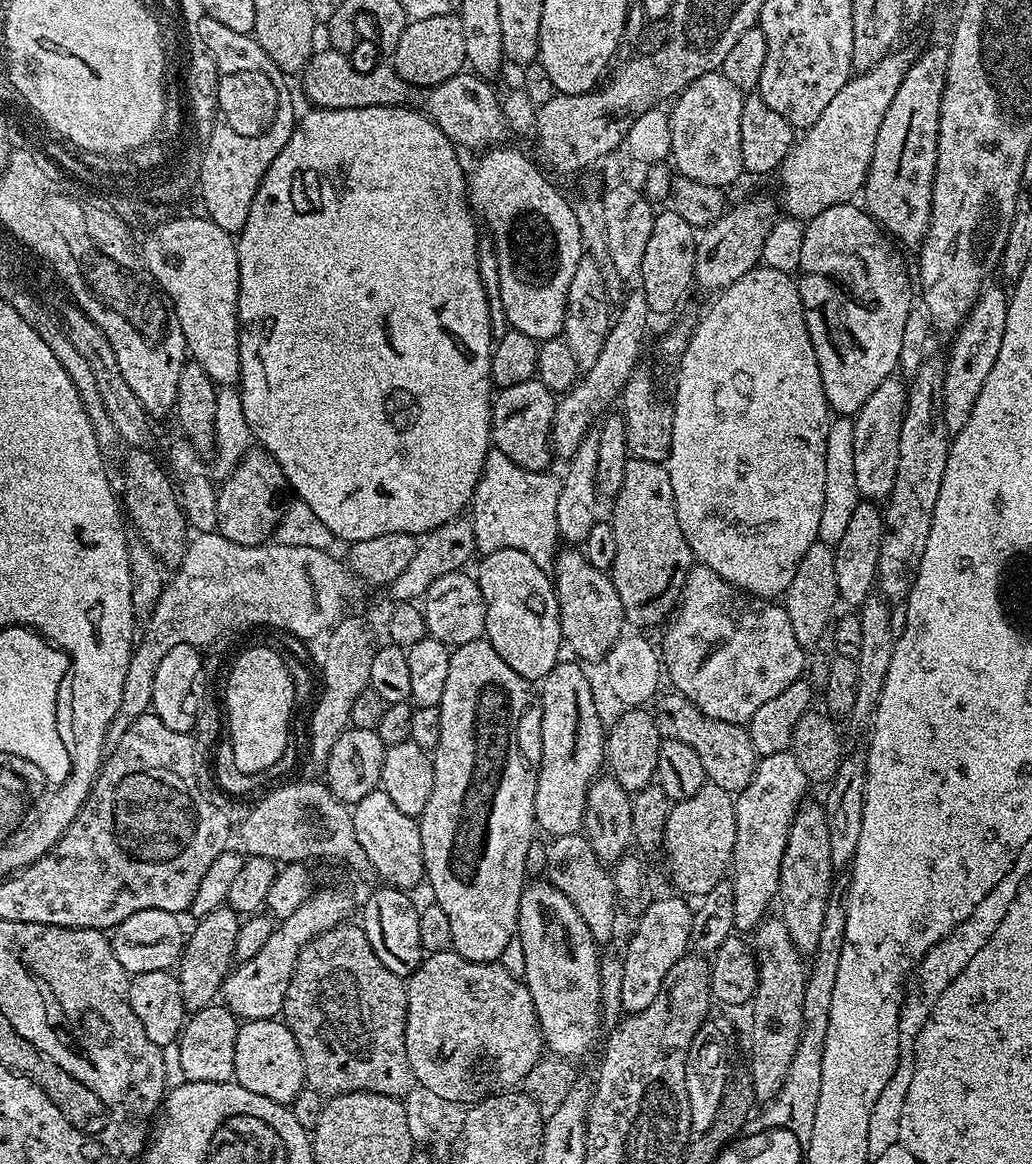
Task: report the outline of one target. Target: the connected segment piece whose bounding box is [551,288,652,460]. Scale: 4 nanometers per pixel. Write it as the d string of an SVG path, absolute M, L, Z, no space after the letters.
M639 288L631 289L619 305L606 343L598 354L598 361L581 377L579 384L573 385L563 393L556 403L551 440L553 453L559 459L562 457L563 460L569 460L573 456L585 436L608 410L606 408L610 402L613 403L623 393L630 374L639 367L640 352L648 330L648 320L651 318L652 313L646 303L644 292Z

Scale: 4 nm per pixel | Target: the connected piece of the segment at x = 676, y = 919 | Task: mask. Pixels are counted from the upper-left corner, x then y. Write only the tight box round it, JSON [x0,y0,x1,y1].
[622,895,693,1013]

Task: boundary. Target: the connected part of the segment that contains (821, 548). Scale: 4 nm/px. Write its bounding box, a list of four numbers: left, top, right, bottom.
[782,543,839,650]

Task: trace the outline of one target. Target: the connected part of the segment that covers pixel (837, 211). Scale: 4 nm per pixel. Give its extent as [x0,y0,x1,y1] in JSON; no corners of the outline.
[798,202,914,418]

